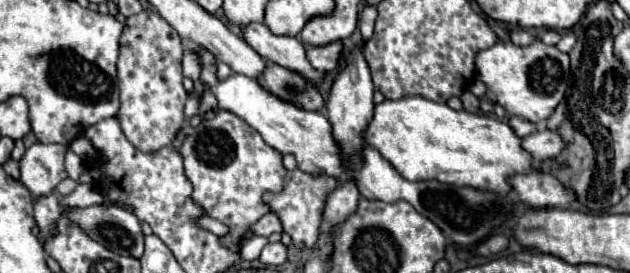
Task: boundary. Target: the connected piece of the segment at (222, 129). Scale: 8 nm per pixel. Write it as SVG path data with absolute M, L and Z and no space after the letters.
M219 110L215 118L203 120L197 130L185 138L181 154L187 178L193 182L193 200L203 206L211 218L217 218L231 228L231 234L223 236L221 242L229 250L239 252L241 242L251 236L247 226L255 224L269 212L261 200L263 192L281 192L283 188L283 156L275 148L267 146L261 134L245 120L227 110Z

